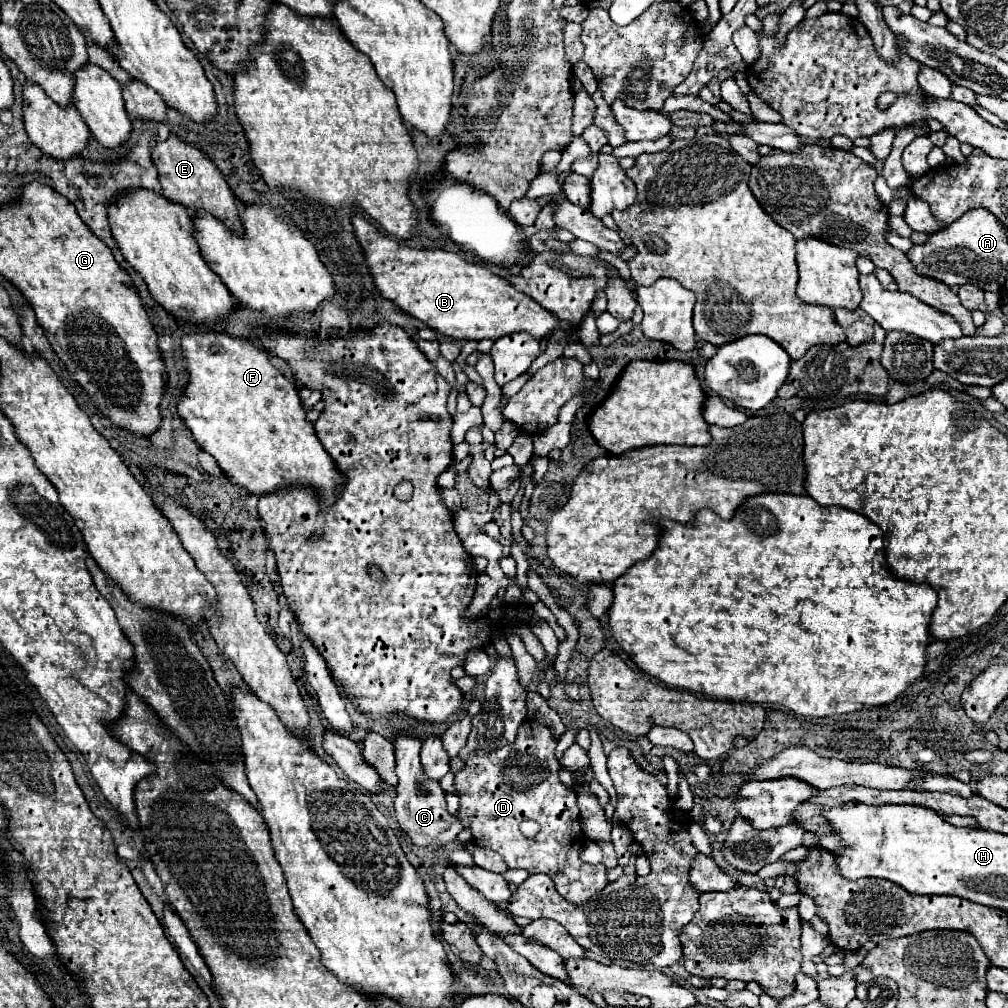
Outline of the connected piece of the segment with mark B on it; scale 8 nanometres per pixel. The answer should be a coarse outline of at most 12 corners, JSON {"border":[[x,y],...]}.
{"border":[[353,227],[381,295],[433,331],[541,341],[553,313],[477,263]]}

